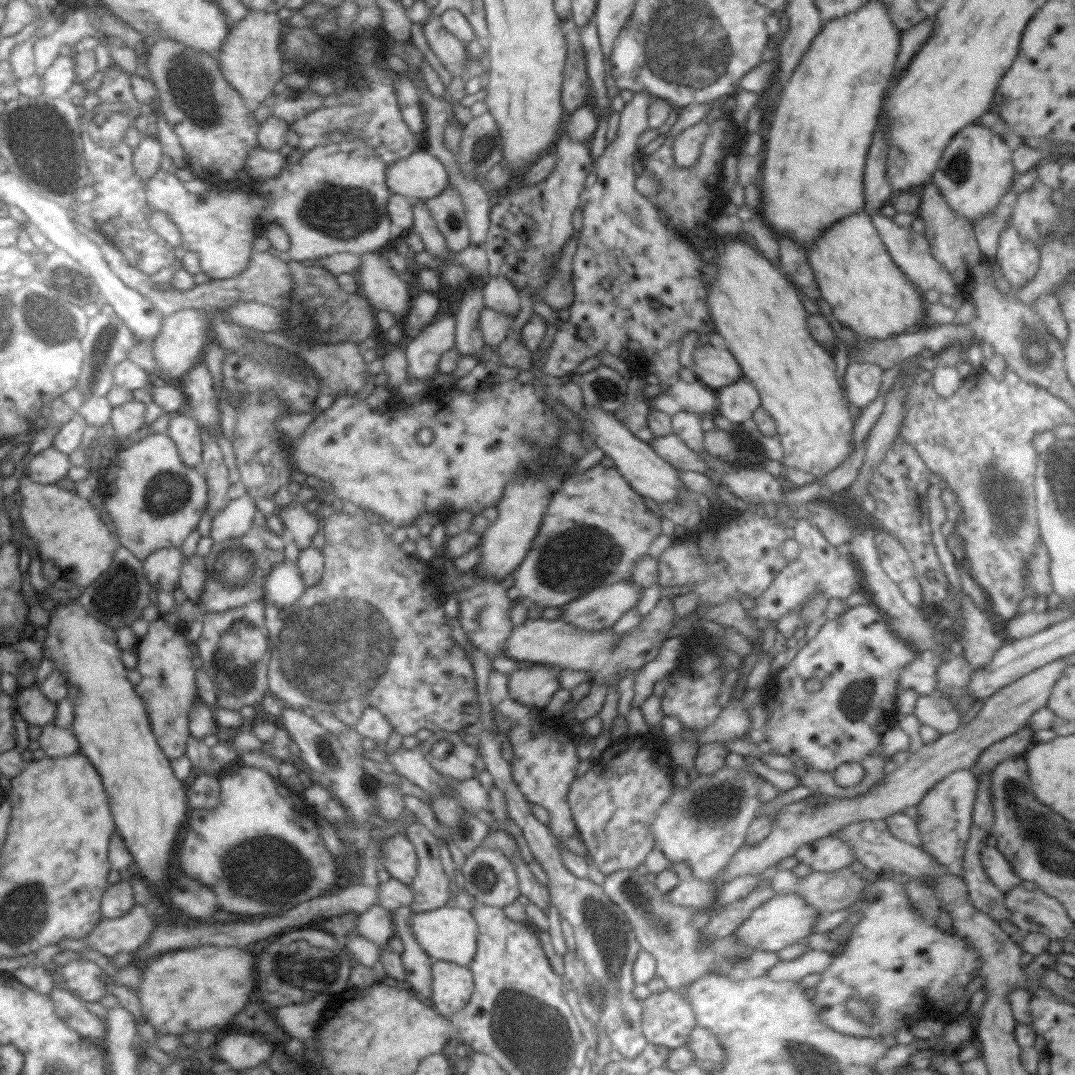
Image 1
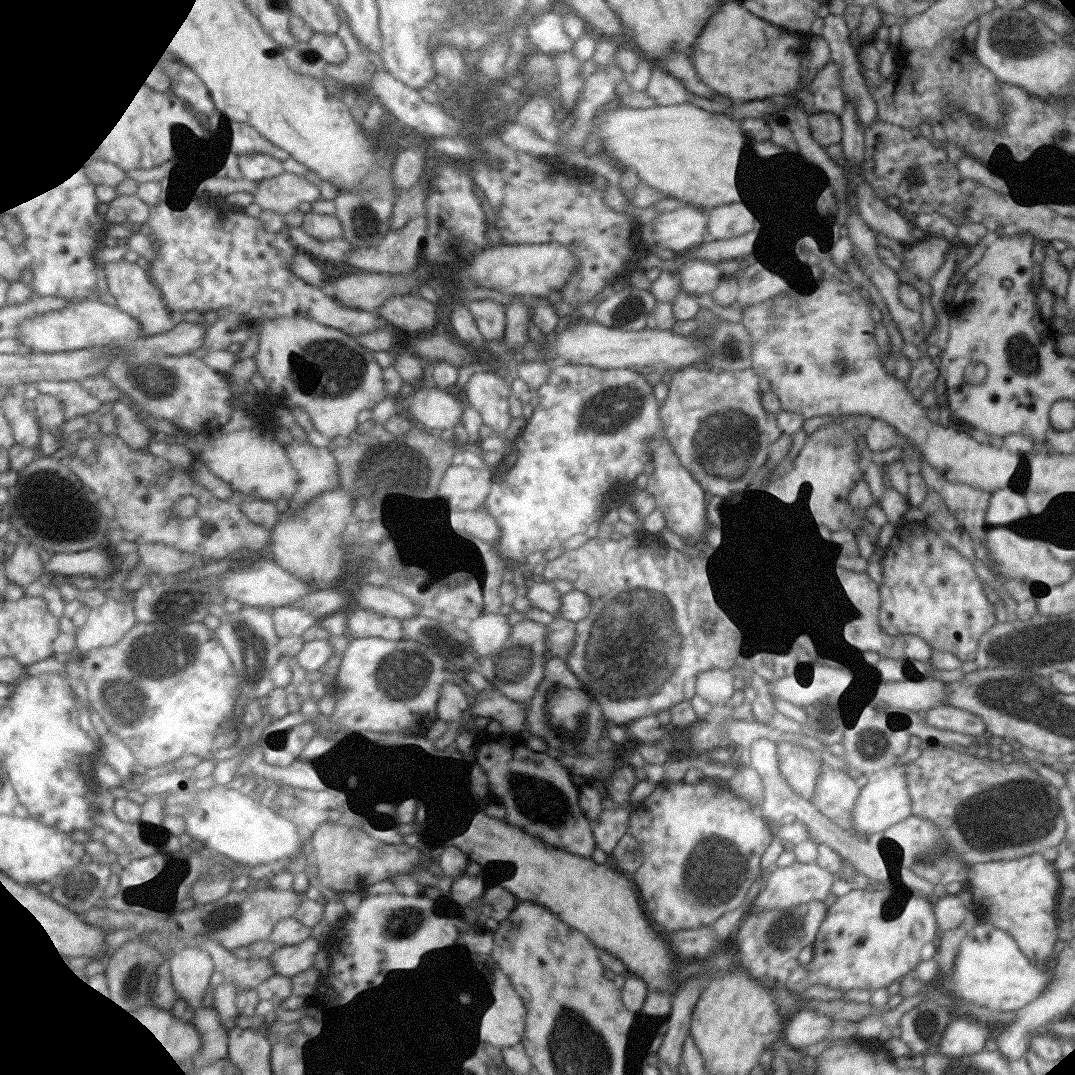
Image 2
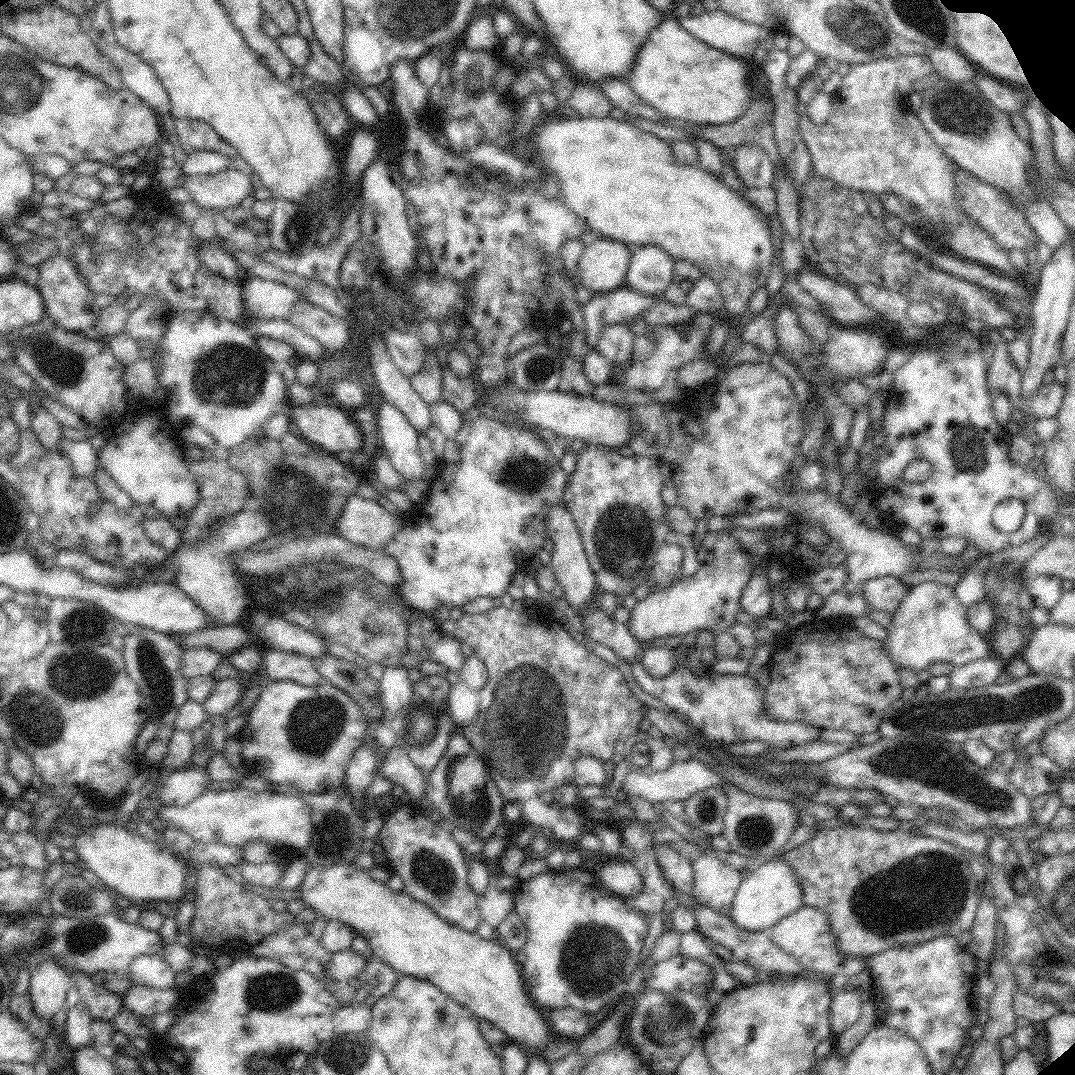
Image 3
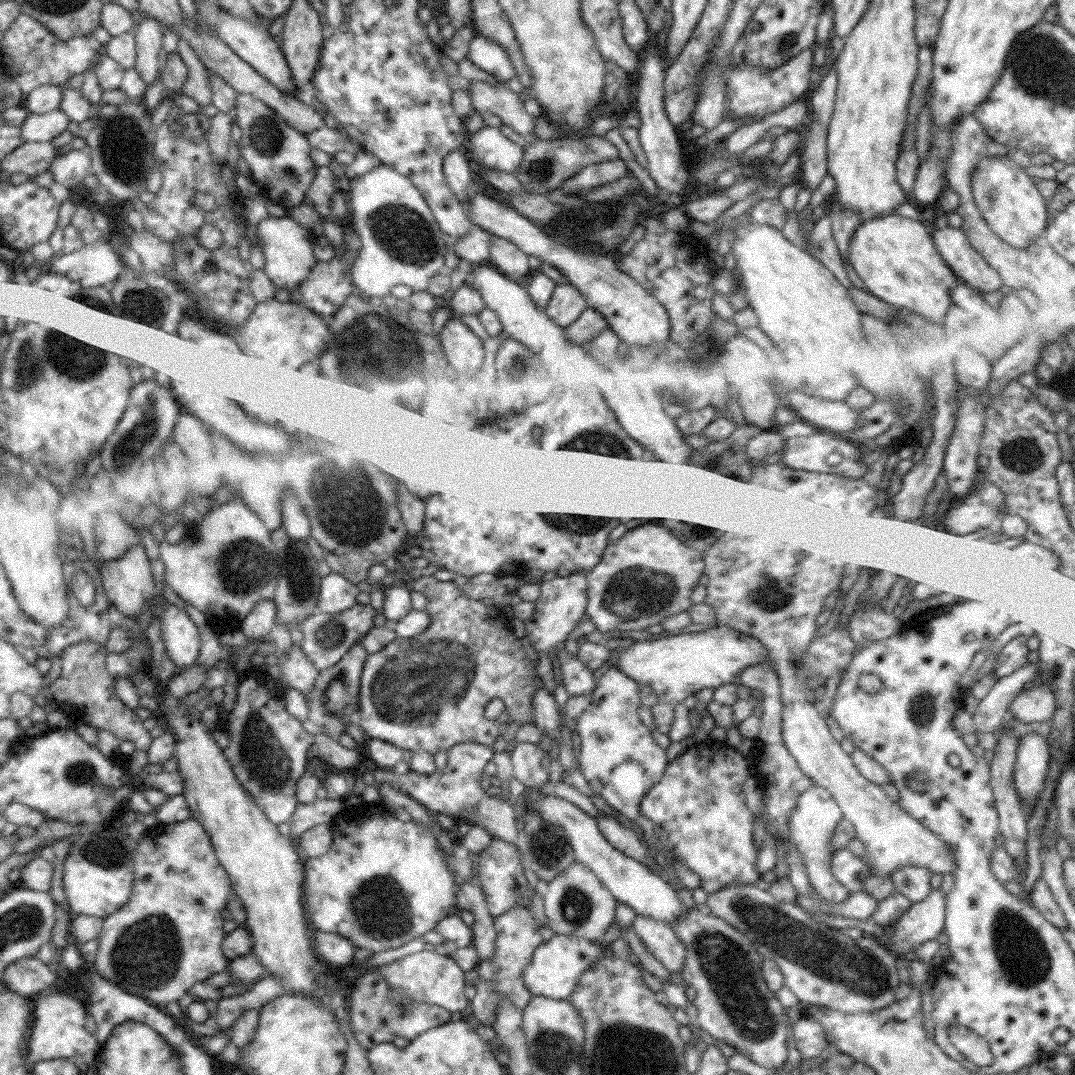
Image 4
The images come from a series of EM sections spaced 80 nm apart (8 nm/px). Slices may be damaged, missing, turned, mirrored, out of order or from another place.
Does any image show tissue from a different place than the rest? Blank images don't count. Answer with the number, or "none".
none

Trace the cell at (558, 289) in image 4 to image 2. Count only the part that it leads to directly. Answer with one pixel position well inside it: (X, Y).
(490, 317)

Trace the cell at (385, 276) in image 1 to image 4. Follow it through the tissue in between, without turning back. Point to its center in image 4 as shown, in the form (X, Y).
(465, 352)

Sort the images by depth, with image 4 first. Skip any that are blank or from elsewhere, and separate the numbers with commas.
4, 2, 3, 1

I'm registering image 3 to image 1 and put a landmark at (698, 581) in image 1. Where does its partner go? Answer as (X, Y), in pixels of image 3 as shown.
(723, 489)

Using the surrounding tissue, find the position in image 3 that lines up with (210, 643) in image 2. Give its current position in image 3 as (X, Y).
(119, 673)

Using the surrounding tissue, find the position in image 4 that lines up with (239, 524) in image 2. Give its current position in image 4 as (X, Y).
(236, 286)

